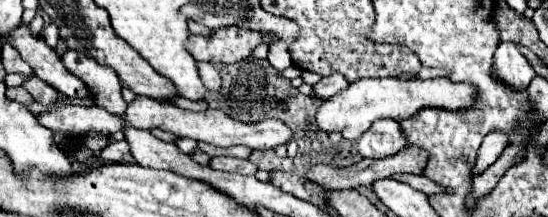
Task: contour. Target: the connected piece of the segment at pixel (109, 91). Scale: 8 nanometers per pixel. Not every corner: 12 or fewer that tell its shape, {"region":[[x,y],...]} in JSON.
{"region":[[66,51],[62,63],[92,87],[96,105],[124,115],[128,103],[112,67]]}

